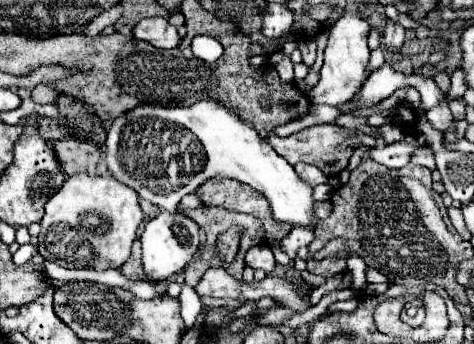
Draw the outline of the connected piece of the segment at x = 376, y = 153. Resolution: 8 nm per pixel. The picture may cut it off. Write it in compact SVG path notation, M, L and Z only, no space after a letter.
M418 131L416 135L407 134L404 140L388 144L386 148L370 150L370 158L376 160L378 164L384 164L388 168L402 168L410 161L410 154L417 148L427 145L425 136Z

